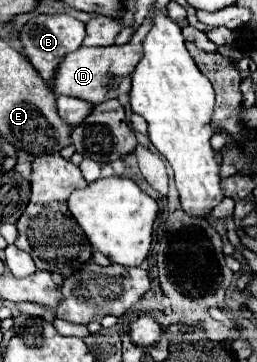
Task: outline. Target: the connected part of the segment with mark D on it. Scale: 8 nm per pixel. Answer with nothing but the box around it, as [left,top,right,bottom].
[52,33,142,103]

